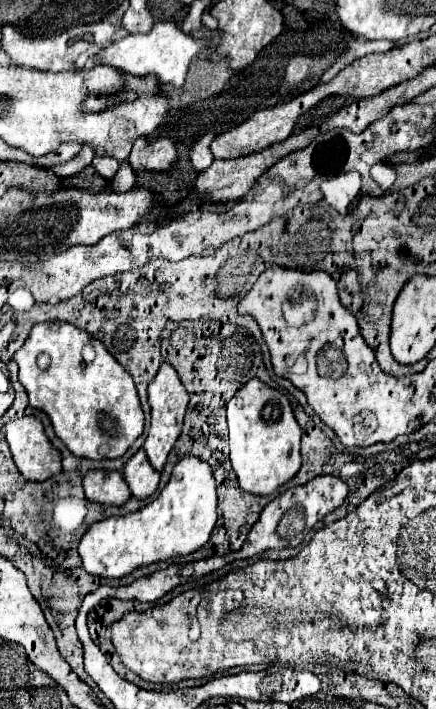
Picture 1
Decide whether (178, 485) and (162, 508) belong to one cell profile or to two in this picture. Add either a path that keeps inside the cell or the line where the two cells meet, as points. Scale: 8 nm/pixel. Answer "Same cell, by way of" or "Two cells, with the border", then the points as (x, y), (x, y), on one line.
Same cell, by way of (166, 501)

